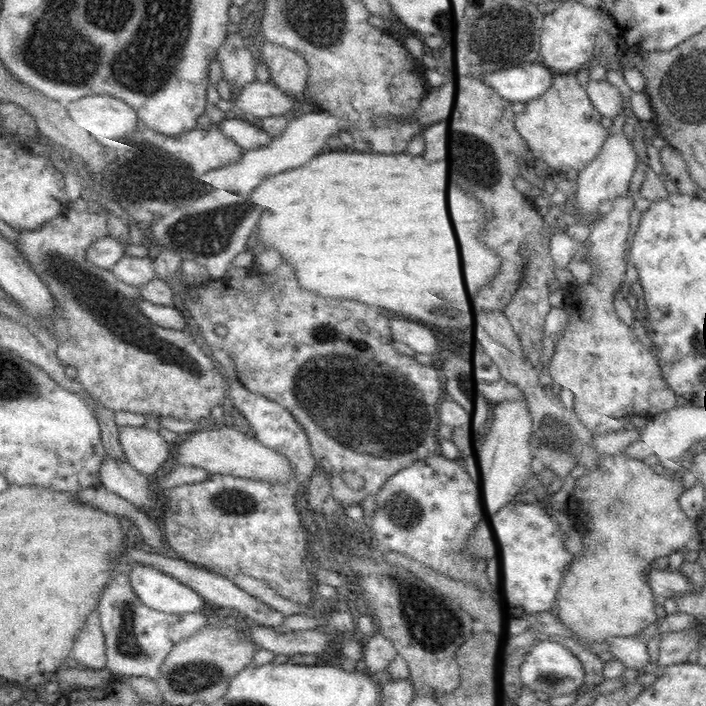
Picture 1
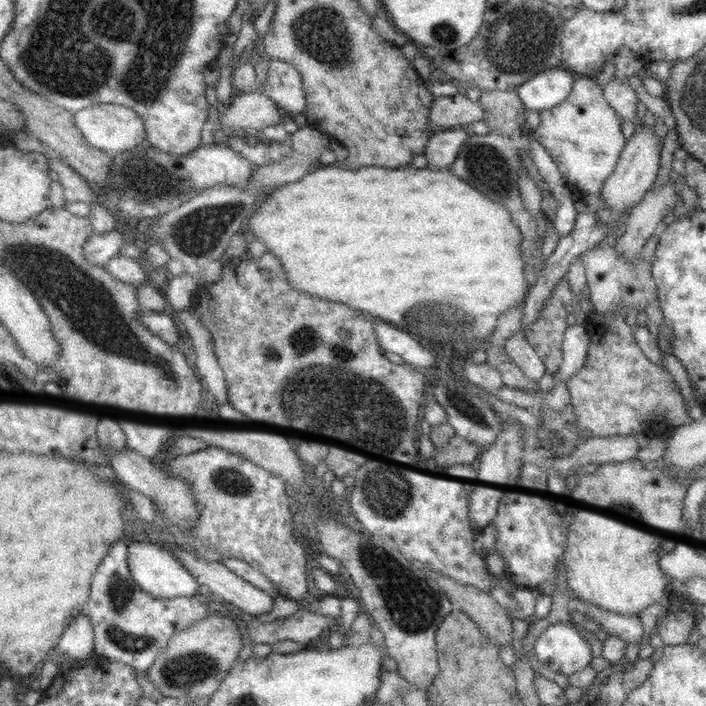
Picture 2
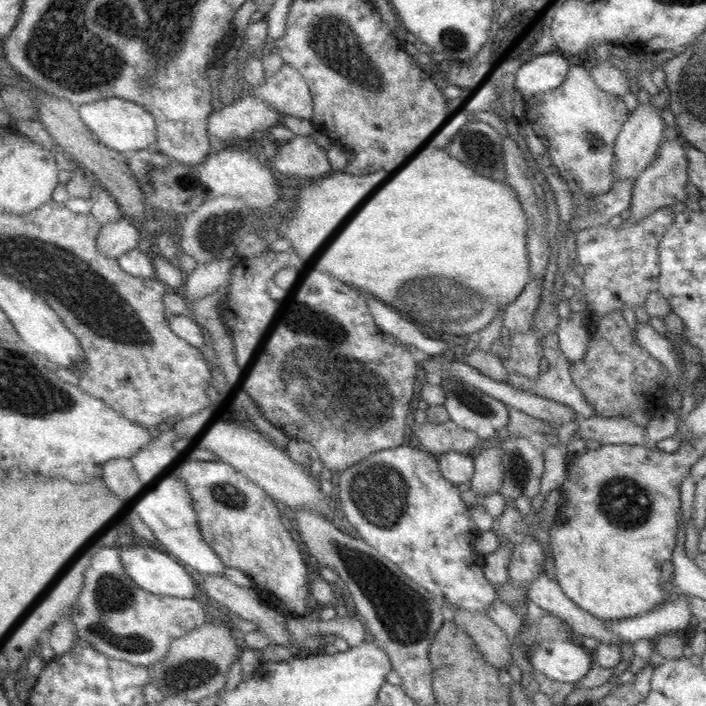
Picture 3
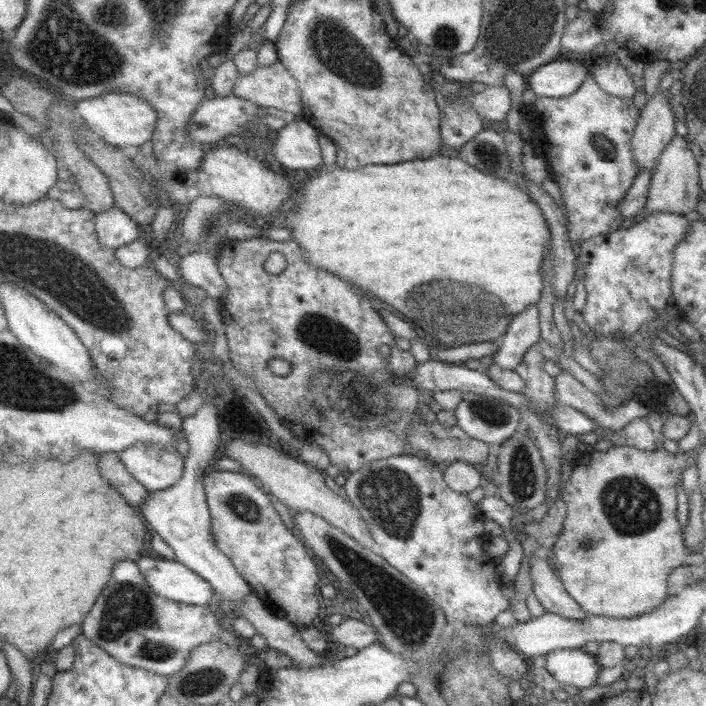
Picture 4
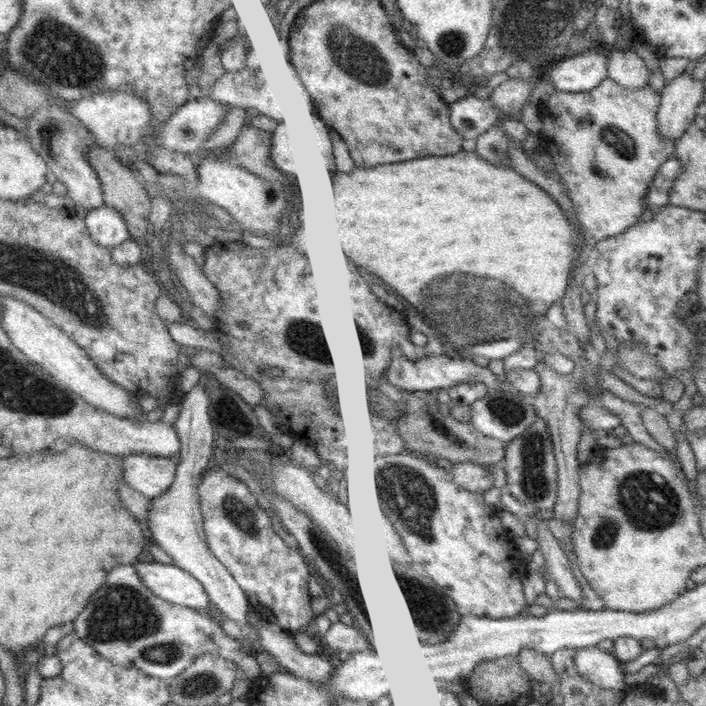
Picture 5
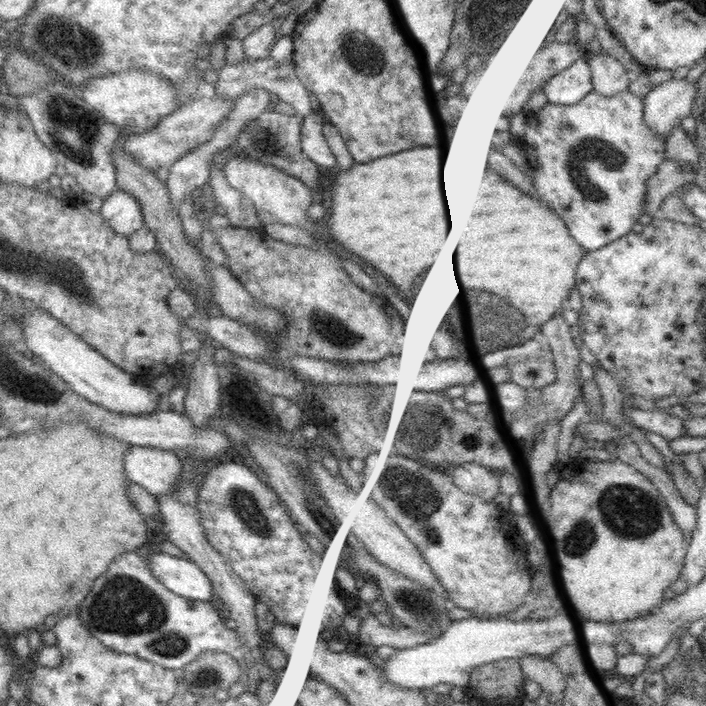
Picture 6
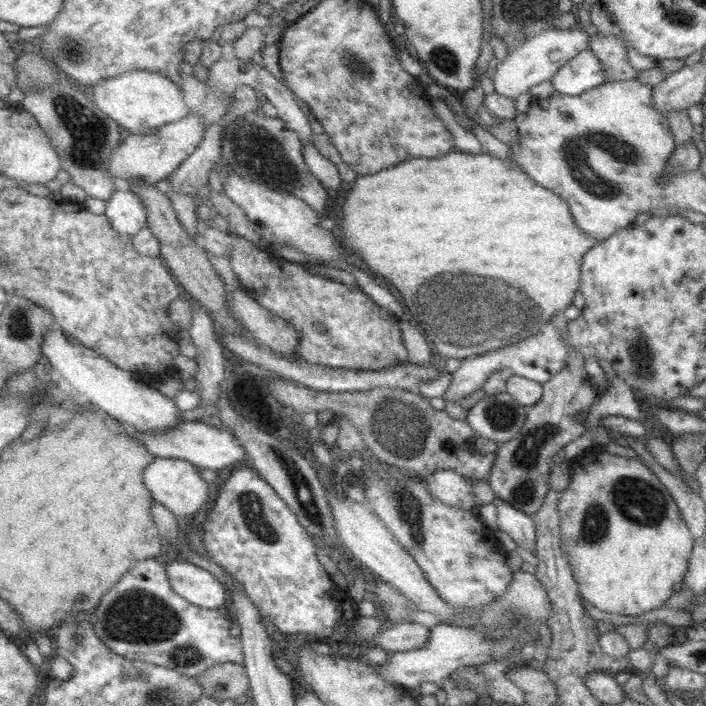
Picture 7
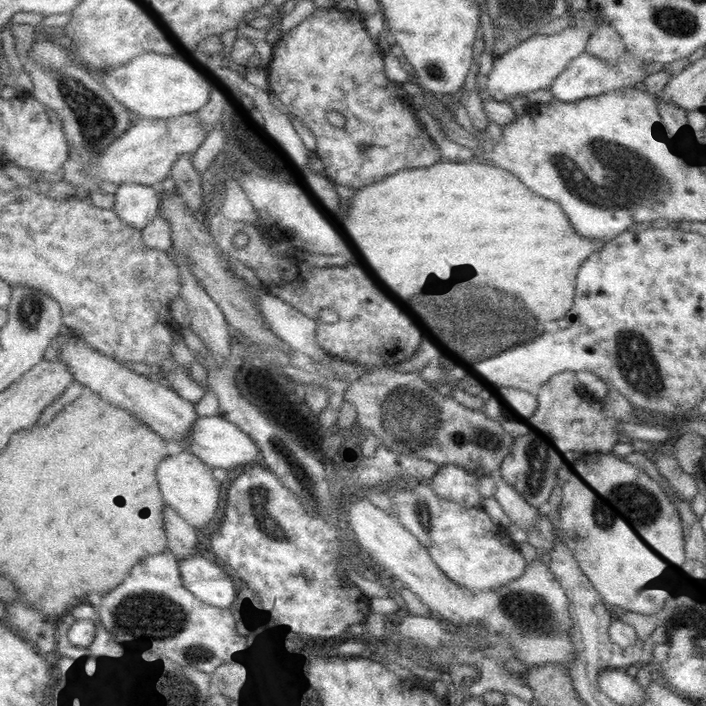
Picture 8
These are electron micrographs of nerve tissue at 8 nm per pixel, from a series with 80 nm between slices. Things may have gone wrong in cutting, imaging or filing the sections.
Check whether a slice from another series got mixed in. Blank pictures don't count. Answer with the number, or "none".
none

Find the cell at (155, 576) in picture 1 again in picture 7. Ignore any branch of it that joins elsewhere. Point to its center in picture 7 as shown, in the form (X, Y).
(200, 587)

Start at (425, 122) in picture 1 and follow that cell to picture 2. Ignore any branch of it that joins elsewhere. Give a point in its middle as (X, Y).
(456, 111)

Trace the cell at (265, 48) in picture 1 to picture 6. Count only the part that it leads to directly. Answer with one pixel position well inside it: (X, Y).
(247, 77)

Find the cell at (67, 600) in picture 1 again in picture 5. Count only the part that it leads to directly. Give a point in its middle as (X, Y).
(30, 541)

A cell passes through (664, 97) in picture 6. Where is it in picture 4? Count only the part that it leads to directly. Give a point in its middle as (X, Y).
(655, 130)

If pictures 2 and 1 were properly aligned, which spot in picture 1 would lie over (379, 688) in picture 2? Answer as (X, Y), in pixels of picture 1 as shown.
(399, 704)

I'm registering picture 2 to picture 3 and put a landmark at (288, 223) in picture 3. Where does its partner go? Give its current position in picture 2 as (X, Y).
(274, 220)

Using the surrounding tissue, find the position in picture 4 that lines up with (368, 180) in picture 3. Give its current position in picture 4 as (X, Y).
(357, 170)

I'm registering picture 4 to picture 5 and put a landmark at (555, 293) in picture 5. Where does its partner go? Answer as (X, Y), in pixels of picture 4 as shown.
(542, 296)

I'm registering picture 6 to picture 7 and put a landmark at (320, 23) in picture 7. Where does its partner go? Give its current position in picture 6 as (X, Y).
(332, 15)

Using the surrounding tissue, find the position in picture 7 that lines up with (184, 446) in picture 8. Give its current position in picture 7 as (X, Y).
(179, 451)

